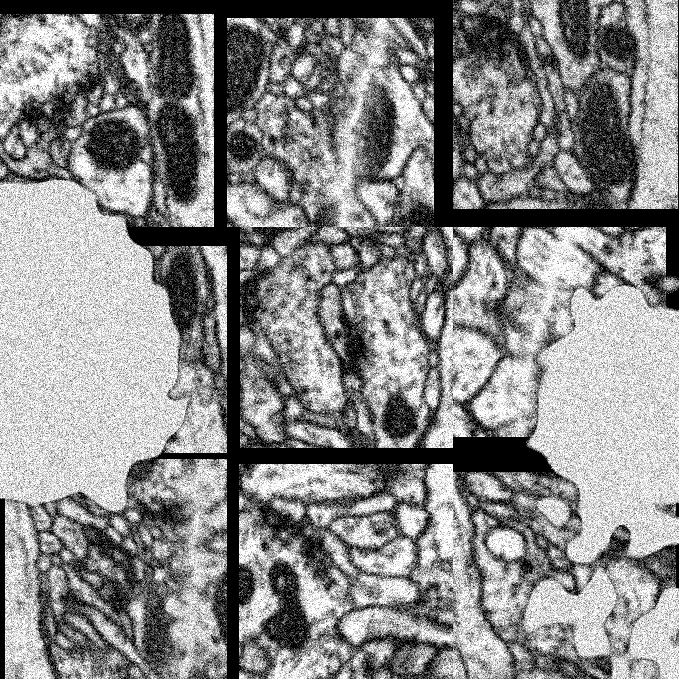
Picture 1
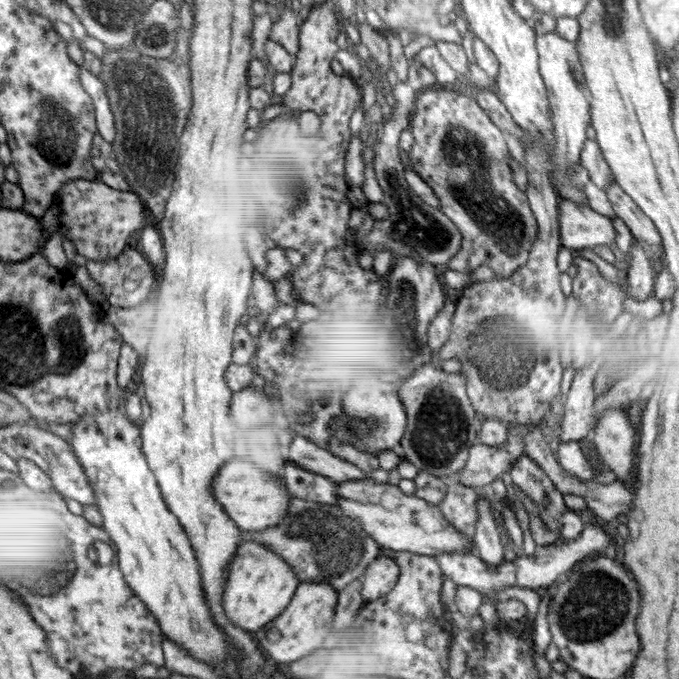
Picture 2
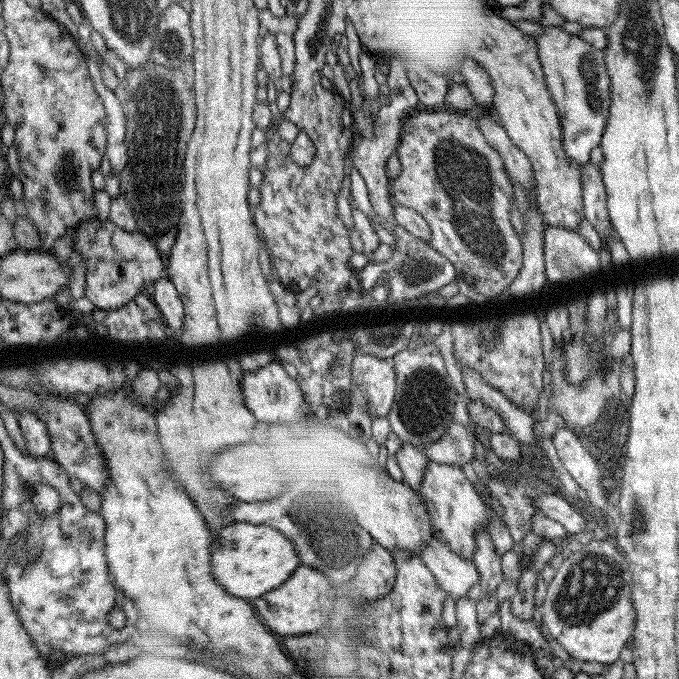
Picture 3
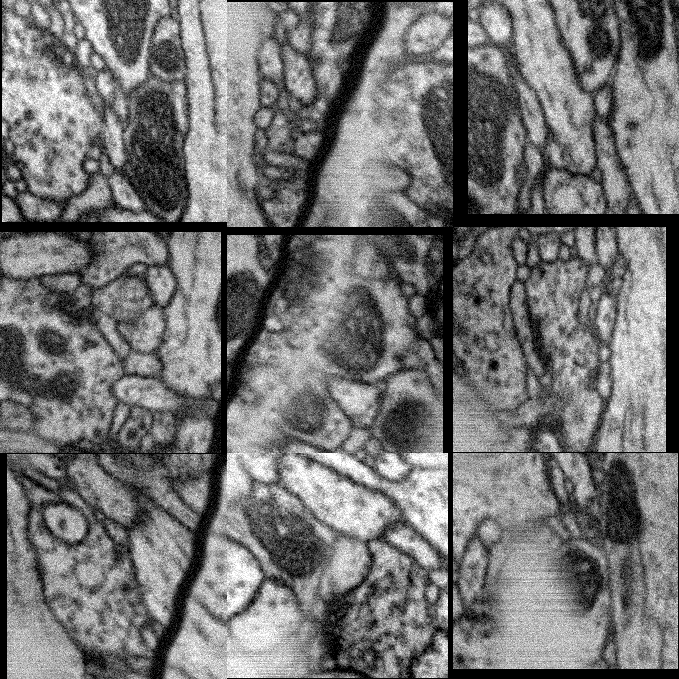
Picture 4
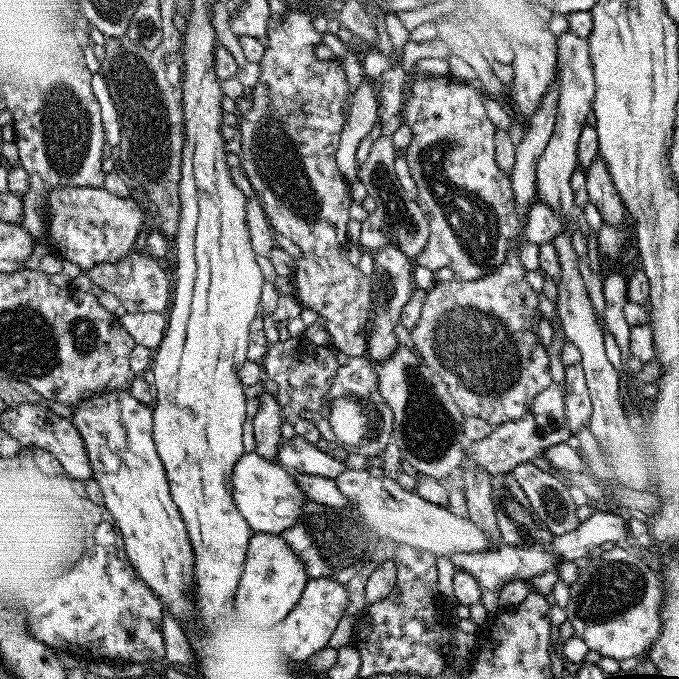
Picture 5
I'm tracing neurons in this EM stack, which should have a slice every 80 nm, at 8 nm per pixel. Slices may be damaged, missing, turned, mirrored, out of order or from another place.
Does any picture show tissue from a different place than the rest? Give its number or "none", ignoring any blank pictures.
none

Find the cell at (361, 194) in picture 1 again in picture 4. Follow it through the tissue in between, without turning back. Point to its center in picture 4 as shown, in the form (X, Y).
(358, 400)

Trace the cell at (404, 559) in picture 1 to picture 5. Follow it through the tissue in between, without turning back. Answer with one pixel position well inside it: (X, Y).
(151, 329)

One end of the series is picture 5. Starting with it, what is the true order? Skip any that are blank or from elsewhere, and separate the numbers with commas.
5, 2, 3, 4, 1

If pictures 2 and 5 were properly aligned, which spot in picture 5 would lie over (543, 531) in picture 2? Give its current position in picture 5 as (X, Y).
(548, 524)

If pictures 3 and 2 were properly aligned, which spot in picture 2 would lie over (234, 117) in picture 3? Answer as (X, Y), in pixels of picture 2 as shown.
(232, 104)

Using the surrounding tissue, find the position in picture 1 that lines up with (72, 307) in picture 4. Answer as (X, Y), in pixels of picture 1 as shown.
(308, 537)

